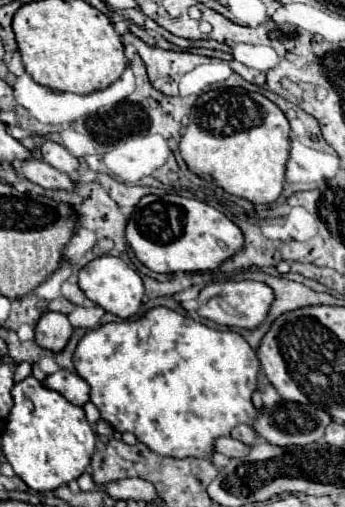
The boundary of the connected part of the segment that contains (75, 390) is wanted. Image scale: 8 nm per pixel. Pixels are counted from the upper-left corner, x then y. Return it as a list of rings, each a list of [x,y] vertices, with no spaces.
[[[61,369],[53,375],[47,375],[43,379],[43,385],[47,389],[61,393],[73,405],[85,405],[85,401],[89,399],[89,385],[77,373],[71,373],[67,369]]]

